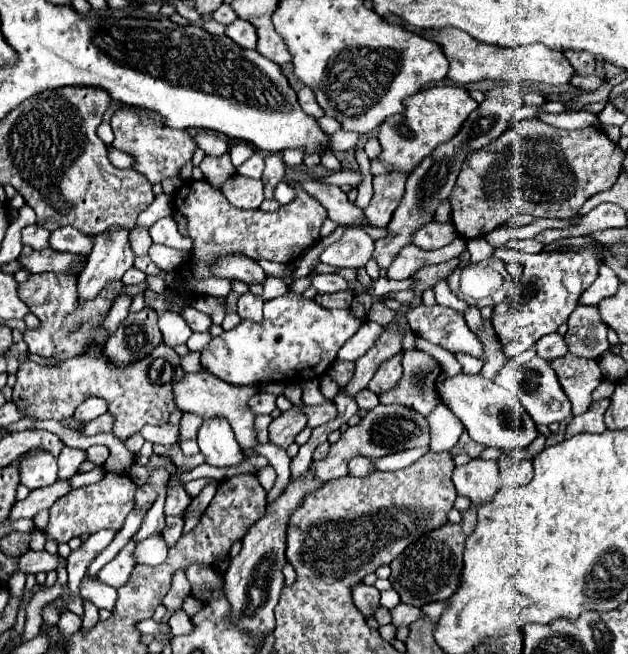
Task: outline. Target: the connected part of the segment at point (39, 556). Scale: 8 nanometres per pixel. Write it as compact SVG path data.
M27 550L27 552L21 556L19 570L27 572L27 574L51 572L51 570L57 570L59 562L61 562L61 558L59 558L59 556L49 554L47 550L43 550L43 552L33 552L33 550Z

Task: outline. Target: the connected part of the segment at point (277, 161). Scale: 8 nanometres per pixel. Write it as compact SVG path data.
M281 152L279 154L269 154L265 158L265 172L261 182L265 184L265 200L273 200L273 192L275 186L283 180L285 176L285 164L281 160Z

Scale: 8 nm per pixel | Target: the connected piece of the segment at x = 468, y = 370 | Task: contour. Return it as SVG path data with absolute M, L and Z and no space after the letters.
M455 352L453 356L459 360L459 364L463 366L463 372L465 374L475 374L475 372L479 372L483 368L483 362L481 360L477 360L477 358L473 358L473 356L465 354L465 352Z

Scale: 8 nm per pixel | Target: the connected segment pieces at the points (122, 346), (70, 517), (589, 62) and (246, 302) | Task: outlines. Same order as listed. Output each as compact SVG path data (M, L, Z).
M143 308L141 312L131 312L121 322L117 332L105 342L103 354L111 364L127 366L147 358L159 344L161 332L157 326L157 312Z
M105 472L105 476L89 486L81 486L71 490L67 496L61 496L53 506L51 506L51 518L45 530L45 536L57 540L57 542L69 542L71 538L77 538L81 534L95 534L97 530L103 528L113 528L119 530L123 528L123 522L127 514L133 510L133 496L135 496L137 486L127 474L115 474L115 472Z
M567 48L567 50L563 50L563 54L569 62L573 62L577 72L581 72L581 74L593 74L595 72L595 58L593 58L591 52Z
M251 292L243 294L239 298L239 316L243 320L259 320L263 318L263 298L261 296L255 296Z

